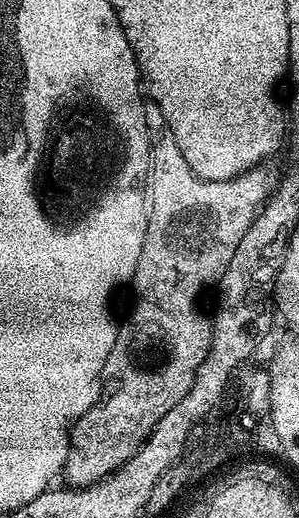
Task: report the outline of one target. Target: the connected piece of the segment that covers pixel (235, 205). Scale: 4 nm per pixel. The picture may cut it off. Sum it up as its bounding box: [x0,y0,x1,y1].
[64,151,280,489]

